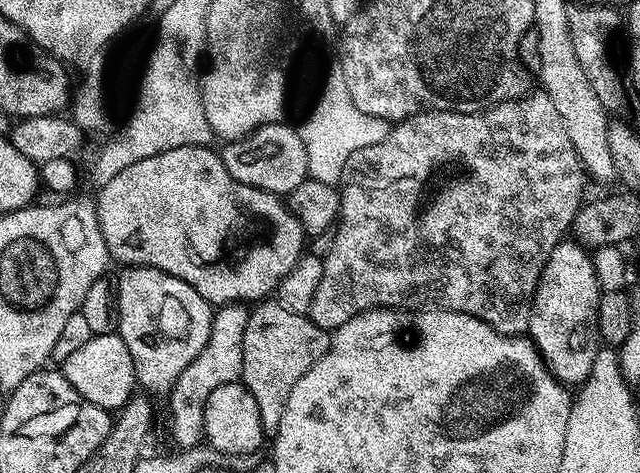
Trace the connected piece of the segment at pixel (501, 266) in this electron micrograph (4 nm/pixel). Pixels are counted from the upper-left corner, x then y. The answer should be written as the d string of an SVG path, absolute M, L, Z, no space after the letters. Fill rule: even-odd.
M536 91L536 95L531 95L528 99L512 97L498 106L475 111L471 115L463 115L457 111L423 111L420 115L411 115L408 119L396 122L391 132L381 141L377 141L377 145L357 149L357 153L349 157L349 161L343 166L341 182L338 184L341 197L339 218L330 236L331 248L328 249L327 255L322 256L321 282L317 285L317 293L313 293L313 305L309 312L310 319L316 325L334 333L338 327L345 325L345 321L366 311L378 307L417 309L426 306L429 299L433 305L441 300L440 306L444 311L460 311L477 317L502 335L522 336L528 330L531 321L531 299L535 296L543 266L547 264L547 258L551 256L557 244L564 242L566 235L563 234L569 229L572 230L576 215L585 203L585 172L583 163L573 149L573 141L569 141L569 129L565 129L565 121L561 121L561 113L557 113L557 108L546 91Z

